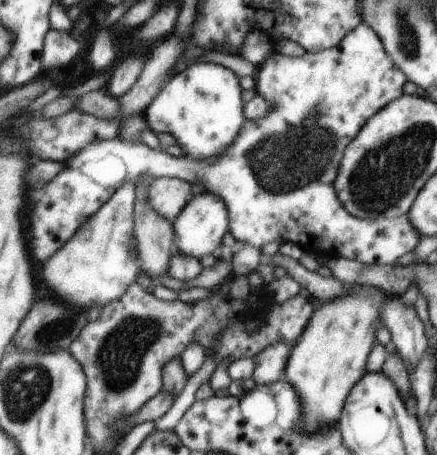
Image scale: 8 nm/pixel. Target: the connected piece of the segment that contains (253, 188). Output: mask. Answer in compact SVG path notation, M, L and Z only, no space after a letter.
M360 24L334 47L316 53L305 52L300 57L285 56L275 51L271 54L257 67L254 78L255 93L269 105L268 111L254 121L246 120L236 141L230 142L230 147L226 147L222 155L210 156L197 162L190 156L175 157L162 150L150 149L143 143L136 144L118 137L113 140L96 140L80 151L74 159L70 159L68 167L52 181L52 193L30 195L30 199L34 199L30 217L30 245L34 247L34 257L44 261L54 257L125 183L134 182L138 185L146 176L152 176L154 179L180 178L217 194L226 203L229 211L232 237L235 241L244 241L248 246L255 248L261 248L272 241L290 241L313 256L327 258L334 255L366 265L379 266L394 264L398 257L412 251L420 239L420 234L410 223L408 214L390 219L355 218L339 202L333 185L336 169L344 157L344 151L358 130L380 108L402 95L402 85L407 77L393 64L381 40L371 28Z

